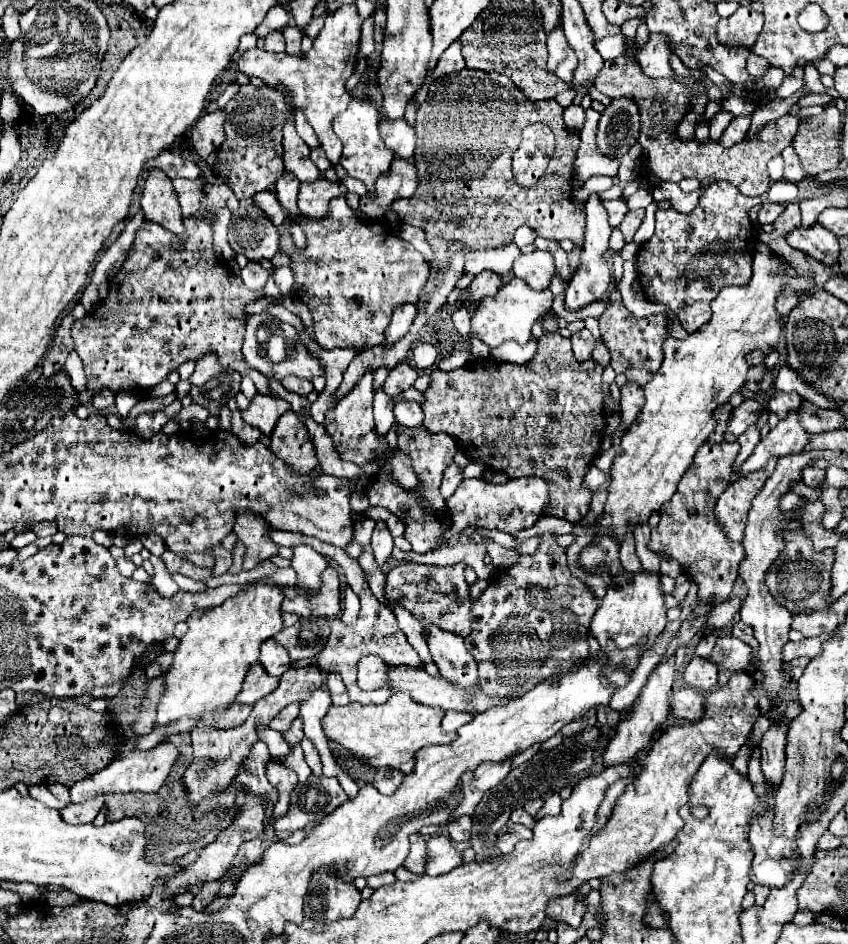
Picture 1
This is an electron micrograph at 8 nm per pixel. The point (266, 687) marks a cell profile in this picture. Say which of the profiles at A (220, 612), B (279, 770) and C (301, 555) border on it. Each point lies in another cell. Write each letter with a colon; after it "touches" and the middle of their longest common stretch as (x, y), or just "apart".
A: touches (243, 679)
B: apart
C: apart

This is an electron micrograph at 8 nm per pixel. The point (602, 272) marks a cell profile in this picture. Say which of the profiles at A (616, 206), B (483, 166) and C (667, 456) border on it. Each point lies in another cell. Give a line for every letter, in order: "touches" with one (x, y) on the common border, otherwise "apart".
A: touches (607, 214)
B: touches (584, 230)
C: apart

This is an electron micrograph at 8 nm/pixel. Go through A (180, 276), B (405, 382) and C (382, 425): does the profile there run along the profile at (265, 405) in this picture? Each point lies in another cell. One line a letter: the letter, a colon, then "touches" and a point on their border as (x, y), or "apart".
A: touches (265, 394)
B: apart
C: apart

